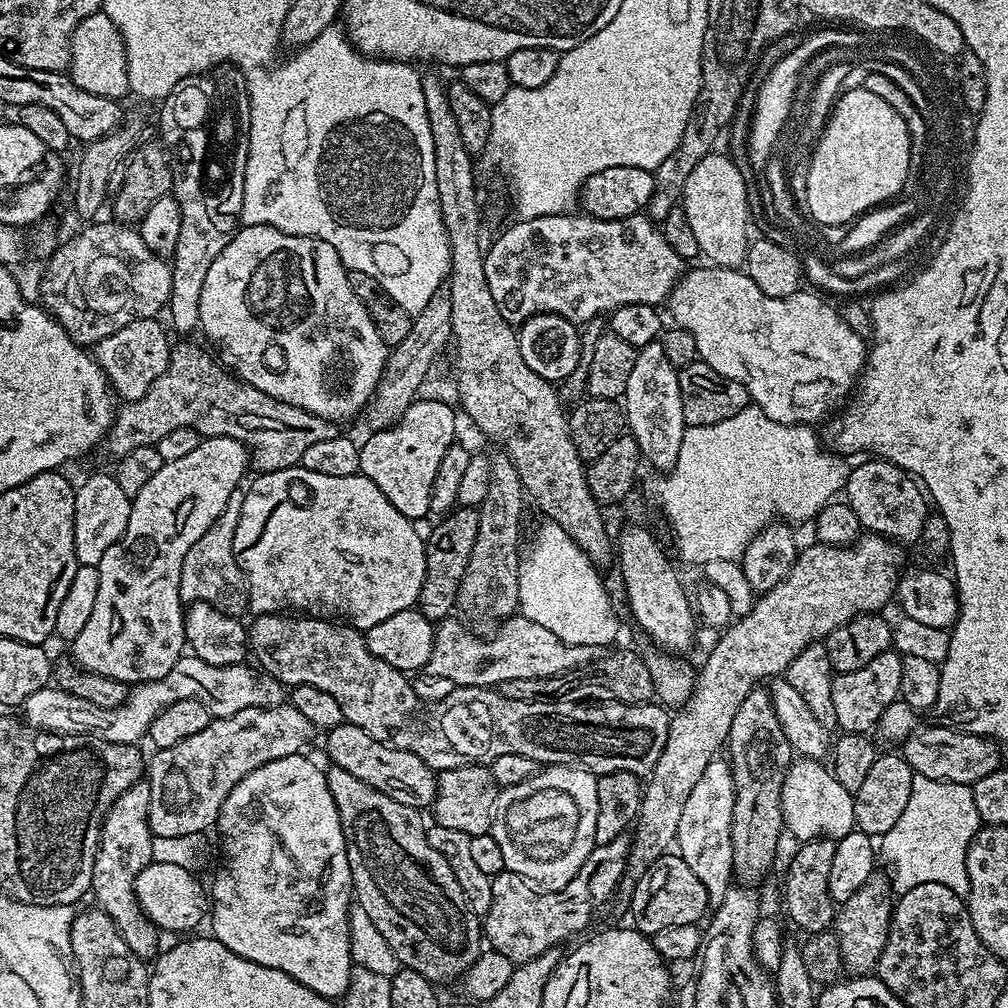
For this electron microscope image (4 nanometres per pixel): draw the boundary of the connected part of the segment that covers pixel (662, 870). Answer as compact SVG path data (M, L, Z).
M679 854L659 856L635 883L631 923L649 938L656 936L658 930L670 930L670 926L699 925L700 919L709 915L708 892Z

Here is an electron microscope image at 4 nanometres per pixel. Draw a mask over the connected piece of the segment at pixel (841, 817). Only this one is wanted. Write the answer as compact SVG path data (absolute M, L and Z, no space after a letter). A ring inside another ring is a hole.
M793 759L782 788L782 814L785 831L798 841L840 839L855 829L853 793L846 790L827 763Z

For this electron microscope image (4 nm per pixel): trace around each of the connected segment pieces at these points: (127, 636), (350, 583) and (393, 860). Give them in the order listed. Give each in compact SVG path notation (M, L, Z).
M206 436L201 439L198 446L195 446L194 450L191 450L190 454L164 462L162 470L158 470L158 474L154 474L154 478L150 478L150 482L146 482L146 486L142 486L142 490L138 490L138 494L131 497L132 509L130 510L130 518L126 522L126 530L120 541L114 546L110 546L110 550L106 550L106 554L102 554L98 565L100 577L98 578L98 598L94 598L94 610L90 610L90 618L86 618L86 626L82 626L82 634L78 634L78 638L71 641L70 644L70 648L72 648L71 659L79 664L84 671L102 674L106 678L135 686L154 682L158 678L166 678L166 674L170 674L170 670L174 670L174 666L179 662L186 648L184 638L186 608L180 598L182 562L186 558L186 554L190 554L190 546L194 546L194 542L198 542L198 538L202 538L202 534L206 534L206 530L210 530L210 526L214 526L214 518L218 518L218 514L222 514L222 510L226 510L226 502L230 502L230 494L234 494L234 490L241 487L242 481L240 479L243 478L244 471L249 471L249 468L250 453L242 442L229 436Z
M299 466L294 468L287 468L286 470L274 470L273 472L261 472L255 477L257 480L252 485L247 485L244 501L242 502L242 518L238 518L238 530L234 530L234 554L236 561L242 571L244 571L244 578L248 582L248 607L256 614L284 614L291 610L296 614L307 614L313 618L323 618L326 620L335 620L350 624L354 628L367 630L378 626L378 622L386 622L386 618L390 618L394 614L398 614L402 610L413 607L419 601L420 591L422 590L422 582L426 578L426 550L424 549L426 540L425 537L420 537L420 532L413 521L407 520L406 517L398 510L394 510L392 503L386 498L386 494L382 494L382 490L378 490L378 486L374 486L374 482L370 482L370 478L366 478L362 474L355 476L343 476L342 478L334 478L334 474L314 474L310 470L301 468Z
M335 766L329 769L326 775L346 838L355 903L366 910L403 967L422 974L437 986L443 986L447 980L459 981L468 968L481 959L482 920L474 914L474 910L470 910L462 894L462 886L458 886L458 878L454 878L454 870L450 870L446 858L430 846L428 828L420 817L421 813L402 802L394 802L394 798L374 790L374 786L346 770Z

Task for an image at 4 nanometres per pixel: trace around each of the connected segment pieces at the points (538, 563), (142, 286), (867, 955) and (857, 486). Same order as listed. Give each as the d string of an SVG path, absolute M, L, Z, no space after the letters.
M556 524L544 525L532 536L532 549L527 549L520 562L519 611L530 622L546 626L562 642L596 648L608 644L620 632L620 620L612 609L612 600L600 581L597 565L582 548Z
M89 223L77 236L61 243L47 257L44 277L40 280L39 303L52 319L64 327L66 334L81 346L95 346L102 338L122 330L132 320L150 320L165 311L170 298L172 265L165 257L154 254L146 242L142 242L139 231L132 226L119 223Z
M874 874L858 890L858 894L839 905L834 921L834 931L841 948L843 971L848 974L868 974L873 971L886 946L894 907L893 885L887 875Z
M868 458L865 464L851 469L848 474L846 503L858 514L861 529L889 541L901 540L915 545L923 532L923 523L930 511L926 493L919 483L903 468L888 460Z

